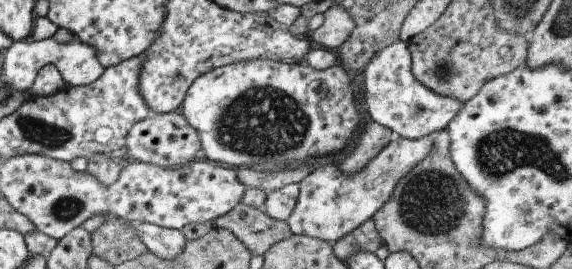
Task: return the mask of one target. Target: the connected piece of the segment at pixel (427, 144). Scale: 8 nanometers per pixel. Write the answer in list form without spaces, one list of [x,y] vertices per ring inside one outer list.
[[[436,132],[422,137],[421,139],[405,139],[398,136],[394,136],[392,140],[387,144],[387,147],[377,155],[373,157],[361,171],[353,173],[353,175],[345,175],[336,161],[328,161],[325,164],[319,164],[319,166],[312,170],[303,181],[300,181],[300,193],[299,197],[293,209],[293,213],[287,219],[289,227],[292,233],[297,235],[305,235],[313,237],[313,239],[321,239],[321,241],[327,241],[334,245],[336,241],[339,241],[341,237],[345,237],[347,233],[351,233],[353,229],[357,229],[361,223],[365,223],[367,219],[373,217],[389,199],[391,199],[391,193],[393,189],[397,187],[397,183],[413,169],[415,165],[419,165],[427,153],[431,151],[433,147],[433,141],[435,141]]]

